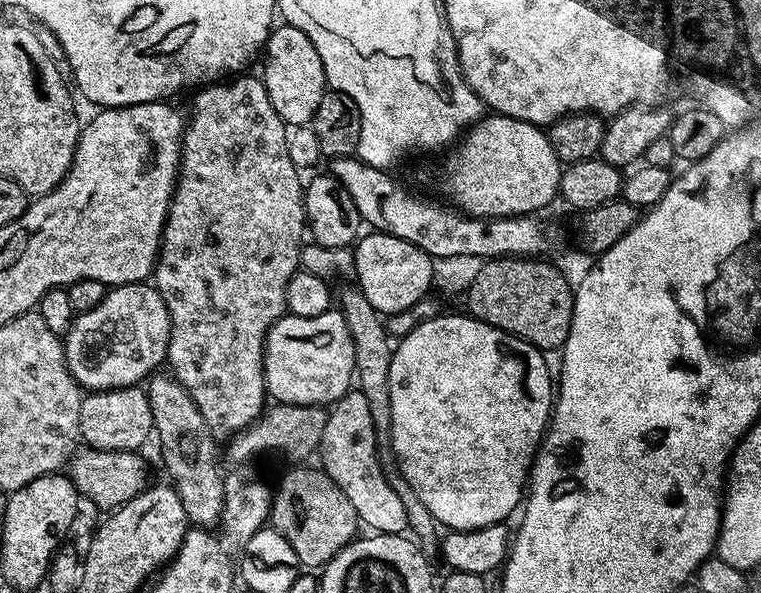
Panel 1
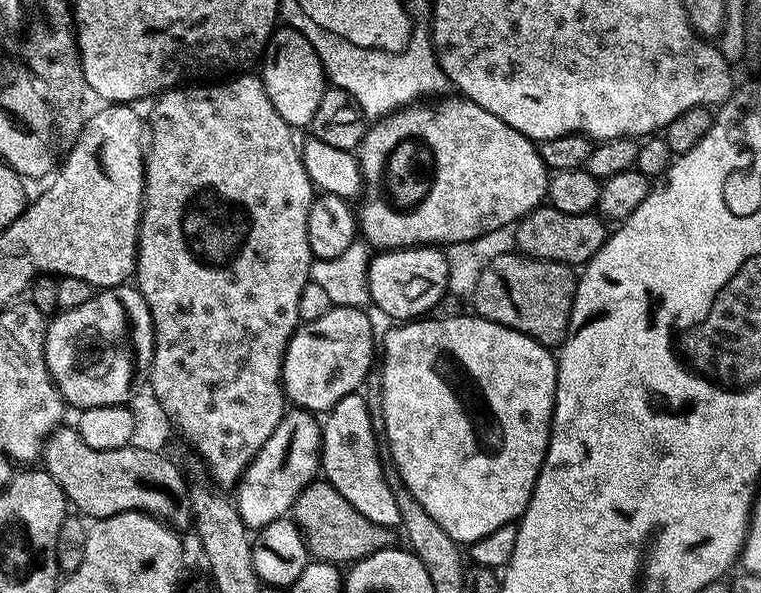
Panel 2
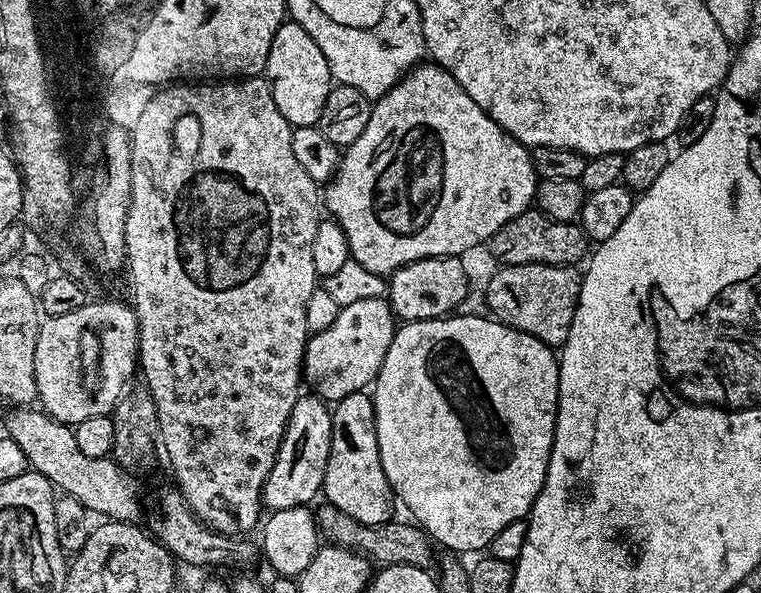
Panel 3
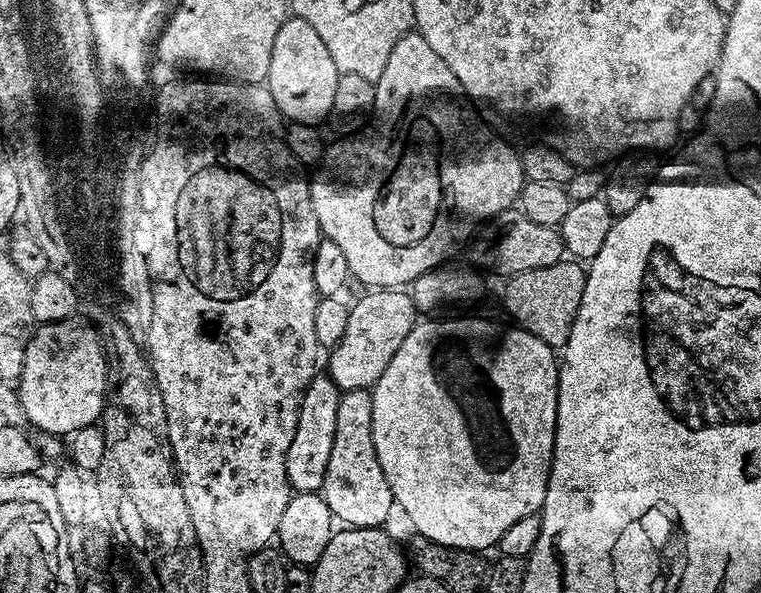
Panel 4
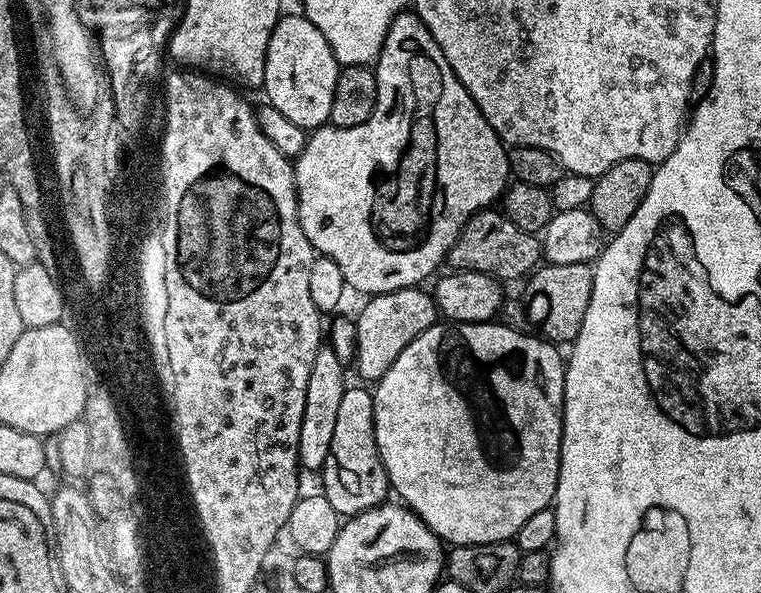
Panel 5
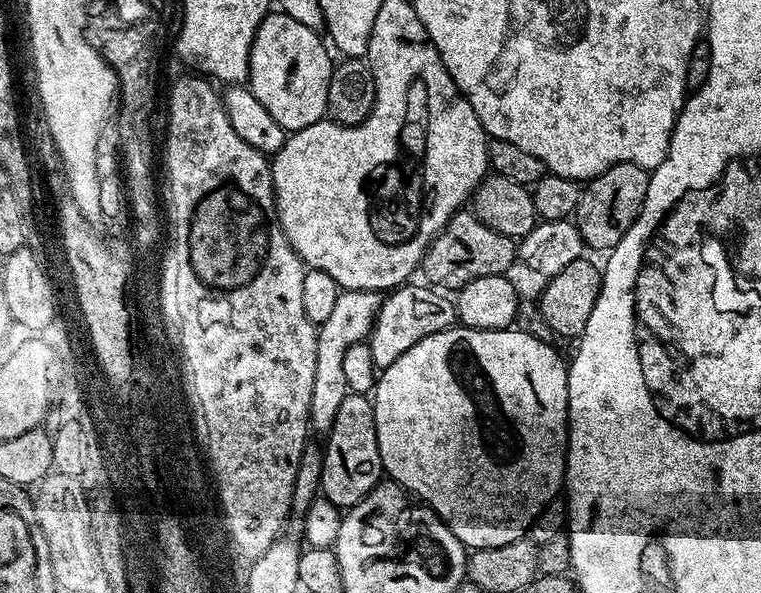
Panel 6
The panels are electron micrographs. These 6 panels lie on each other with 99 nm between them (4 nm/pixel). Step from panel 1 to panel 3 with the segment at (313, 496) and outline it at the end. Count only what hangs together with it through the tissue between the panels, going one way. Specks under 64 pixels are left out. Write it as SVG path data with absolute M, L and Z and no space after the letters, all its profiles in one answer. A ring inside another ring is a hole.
M324 502L321 508L315 509L316 526L320 529L320 535L329 545L339 546L341 548L350 548L354 552L359 552L361 556L377 560L377 565L387 566L389 564L409 564L410 566L418 566L419 568L431 569L434 564L434 556L432 560L433 541L427 532L415 523L396 524L397 522L389 522L387 524L363 524L354 518L350 518L350 514L342 514L342 510L338 510L334 505Z

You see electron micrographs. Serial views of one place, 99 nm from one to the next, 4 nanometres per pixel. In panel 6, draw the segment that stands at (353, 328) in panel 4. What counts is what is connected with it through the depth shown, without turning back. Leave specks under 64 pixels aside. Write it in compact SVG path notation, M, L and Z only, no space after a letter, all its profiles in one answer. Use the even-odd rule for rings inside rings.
M405 283L403 286L389 291L384 296L384 305L378 310L376 321L372 327L372 335L368 337L372 361L377 369L388 368L395 360L402 358L410 346L422 342L430 334L438 334L442 330L453 327L457 323L456 305L448 300L443 291L423 283Z

